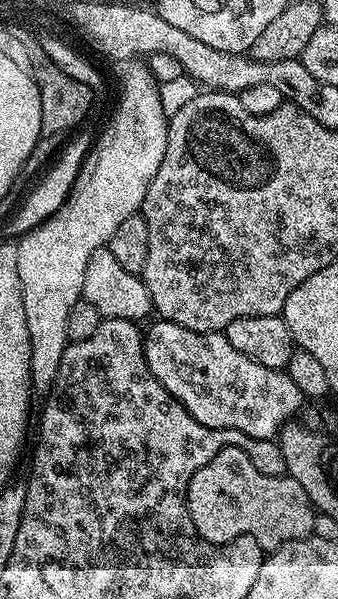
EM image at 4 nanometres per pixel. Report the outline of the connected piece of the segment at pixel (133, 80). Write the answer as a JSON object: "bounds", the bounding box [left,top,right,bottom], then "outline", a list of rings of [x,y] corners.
{"bounds":[16,66,169,394],"outline":[[[141,66],[126,78],[121,101],[113,112],[113,121],[102,130],[97,145],[88,149],[68,198],[49,220],[16,241],[23,314],[27,314],[27,338],[31,342],[29,382],[34,393],[47,394],[52,390],[55,374],[59,374],[59,362],[71,342],[67,334],[67,318],[71,318],[71,306],[83,299],[81,291],[89,260],[95,250],[108,245],[111,234],[119,230],[125,219],[140,213],[147,186],[151,186],[151,178],[155,178],[163,162],[163,154],[167,154],[168,129],[169,121],[160,102],[159,85],[148,67]]]}

